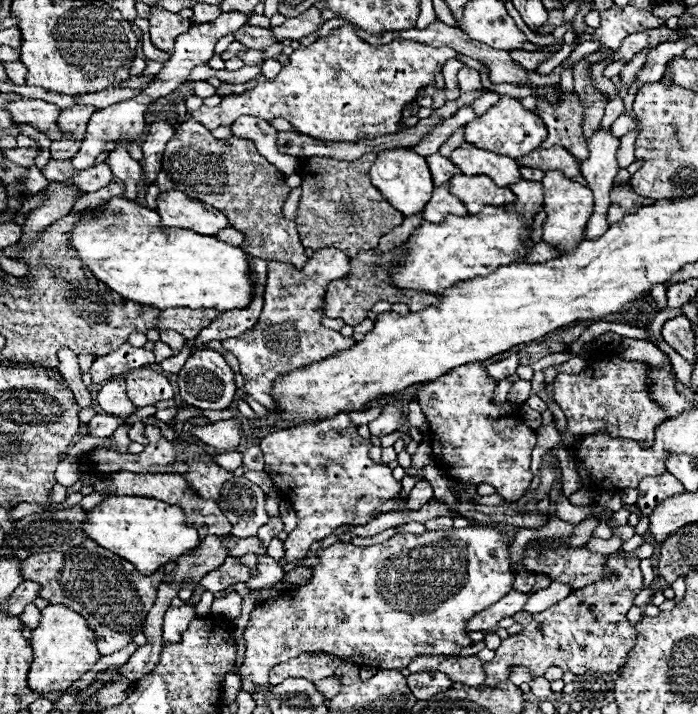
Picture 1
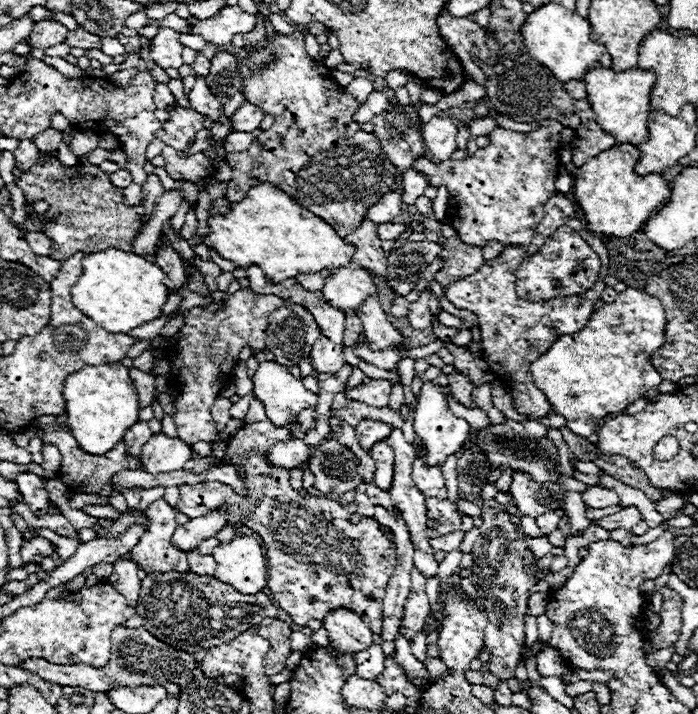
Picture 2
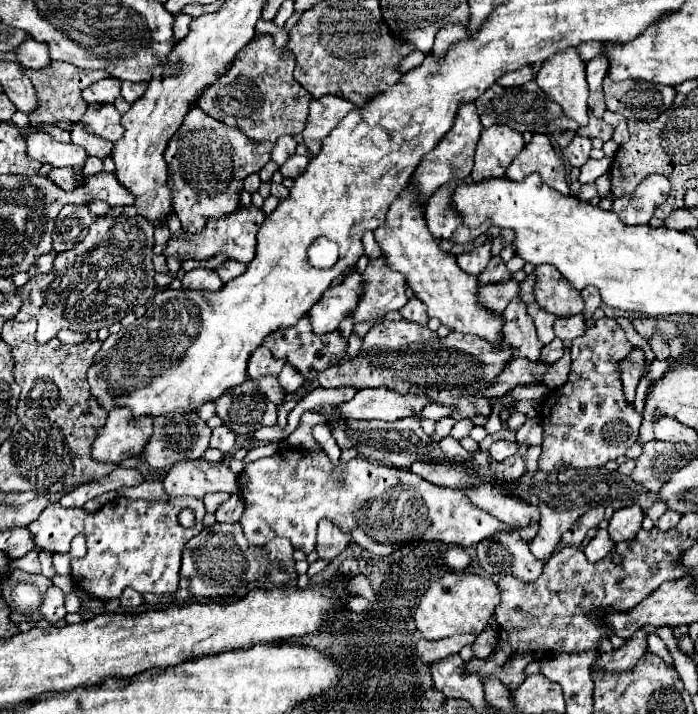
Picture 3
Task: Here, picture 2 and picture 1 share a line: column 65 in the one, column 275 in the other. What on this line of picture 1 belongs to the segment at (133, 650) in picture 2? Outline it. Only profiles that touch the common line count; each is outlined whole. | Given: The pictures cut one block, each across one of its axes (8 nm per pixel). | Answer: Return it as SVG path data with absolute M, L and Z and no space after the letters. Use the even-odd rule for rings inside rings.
M324 654L296 656L284 664L276 664L276 668L270 670L270 686L276 686L290 676L304 676L316 682L316 680L332 676L340 664L344 664L344 660L336 656L324 656Z

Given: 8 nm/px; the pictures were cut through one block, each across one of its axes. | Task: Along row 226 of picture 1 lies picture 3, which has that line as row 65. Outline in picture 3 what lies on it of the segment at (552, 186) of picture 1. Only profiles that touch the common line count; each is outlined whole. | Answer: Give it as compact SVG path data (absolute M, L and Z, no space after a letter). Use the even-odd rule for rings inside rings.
M568 48L544 62L536 76L538 86L558 102L564 116L576 120L580 128L588 124L588 84L584 68L586 64L580 60L576 48Z

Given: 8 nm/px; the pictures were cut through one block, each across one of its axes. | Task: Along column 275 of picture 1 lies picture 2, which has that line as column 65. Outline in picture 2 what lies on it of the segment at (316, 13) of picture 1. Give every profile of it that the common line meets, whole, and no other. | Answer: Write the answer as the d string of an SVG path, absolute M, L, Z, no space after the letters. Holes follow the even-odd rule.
M42 20L32 30L32 36L28 36L28 46L30 48L42 48L42 50L46 50L46 48L52 48L56 44L62 44L66 34L68 34L68 28L62 26L60 22Z

